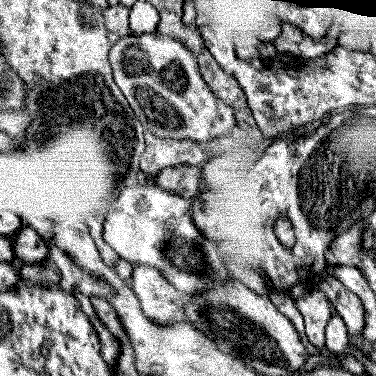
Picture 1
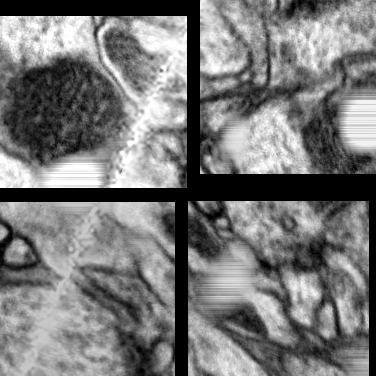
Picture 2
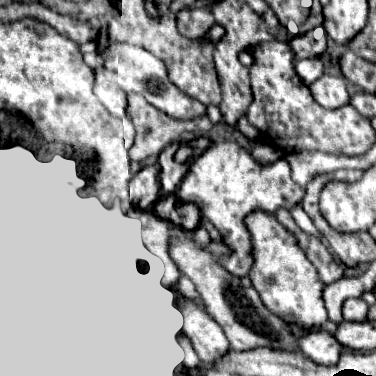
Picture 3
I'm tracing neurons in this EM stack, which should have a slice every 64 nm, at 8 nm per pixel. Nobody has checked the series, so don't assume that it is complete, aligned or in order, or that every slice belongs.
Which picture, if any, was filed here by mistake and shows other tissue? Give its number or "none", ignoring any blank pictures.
none

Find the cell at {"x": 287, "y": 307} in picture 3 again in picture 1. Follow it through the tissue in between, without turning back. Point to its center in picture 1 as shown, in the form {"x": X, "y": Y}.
{"x": 316, "y": 310}

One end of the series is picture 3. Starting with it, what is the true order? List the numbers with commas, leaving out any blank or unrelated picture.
3, 2, 1

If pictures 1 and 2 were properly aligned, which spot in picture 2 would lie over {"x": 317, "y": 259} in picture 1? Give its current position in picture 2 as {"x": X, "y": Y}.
{"x": 317, "y": 240}

